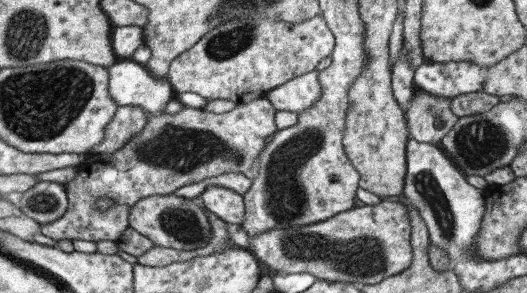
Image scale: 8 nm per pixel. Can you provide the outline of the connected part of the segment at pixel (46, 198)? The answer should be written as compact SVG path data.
M39 181L22 194L18 210L40 225L53 222L65 212L67 198L61 184Z

